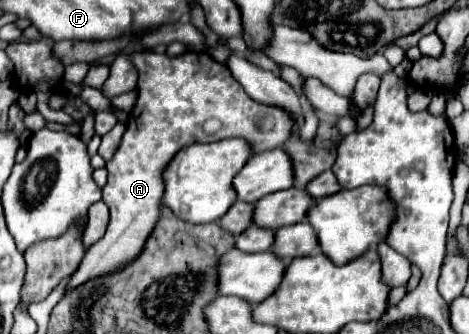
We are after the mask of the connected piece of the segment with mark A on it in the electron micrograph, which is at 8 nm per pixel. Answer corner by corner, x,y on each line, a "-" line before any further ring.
186,51
180,57
168,57
164,53
136,53
132,61
140,73
138,103
130,111
130,121
126,123
126,133
118,151
106,163
108,183
102,189
102,201
110,209
110,225
106,235
86,251
64,293
96,277
118,273
138,259
162,213
162,173
180,149
192,143
244,137
252,143
254,153
258,153
282,147
292,137
296,125
286,109
250,99
242,85
232,77
230,69
214,61
204,51

